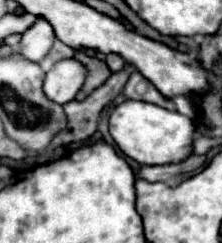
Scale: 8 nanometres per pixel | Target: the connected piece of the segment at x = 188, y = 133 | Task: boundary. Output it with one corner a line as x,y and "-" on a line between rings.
125,100
119,106
113,108
109,118
109,132
117,144
117,148
137,160
143,166
149,164
177,164
183,162
193,154
193,134
197,126
191,118
165,110
157,104
149,102
137,102
137,100

